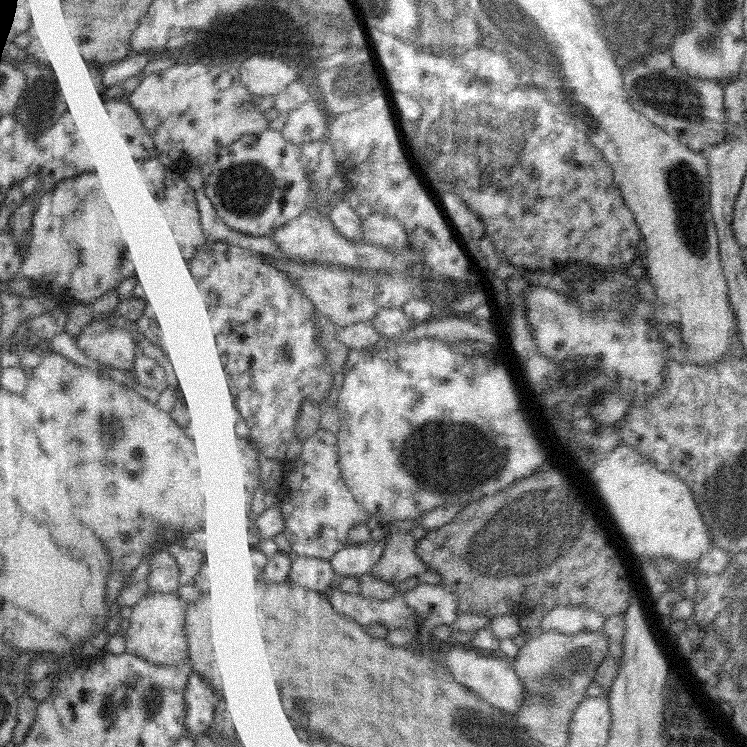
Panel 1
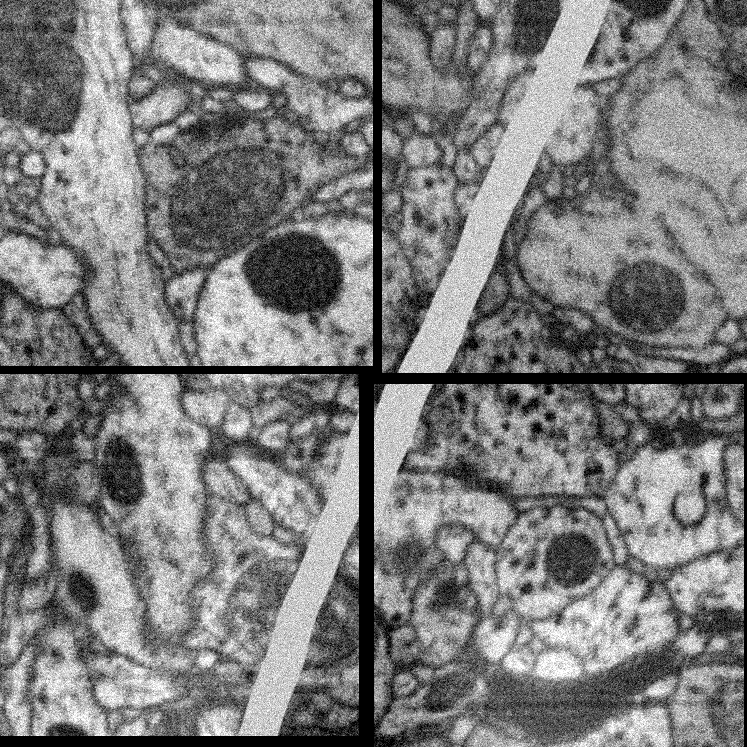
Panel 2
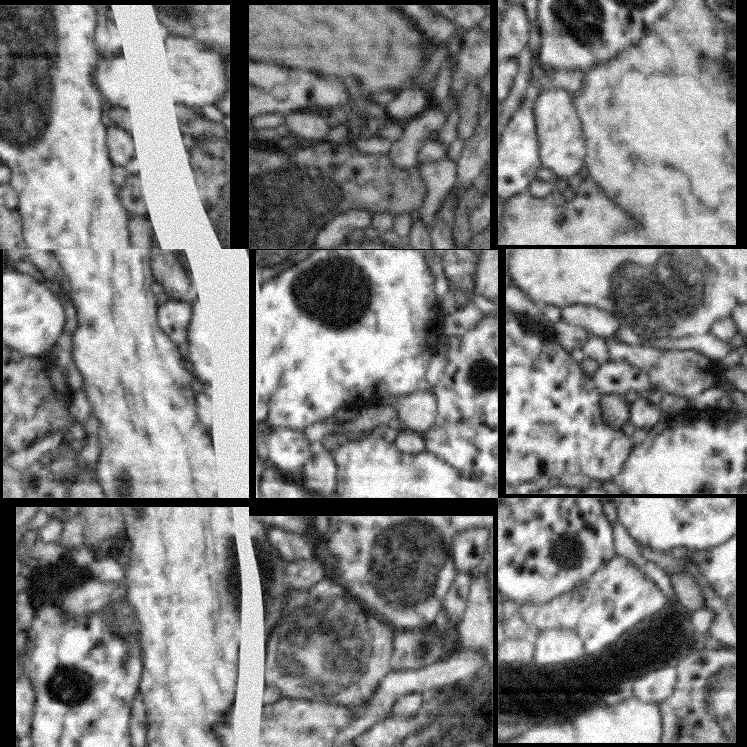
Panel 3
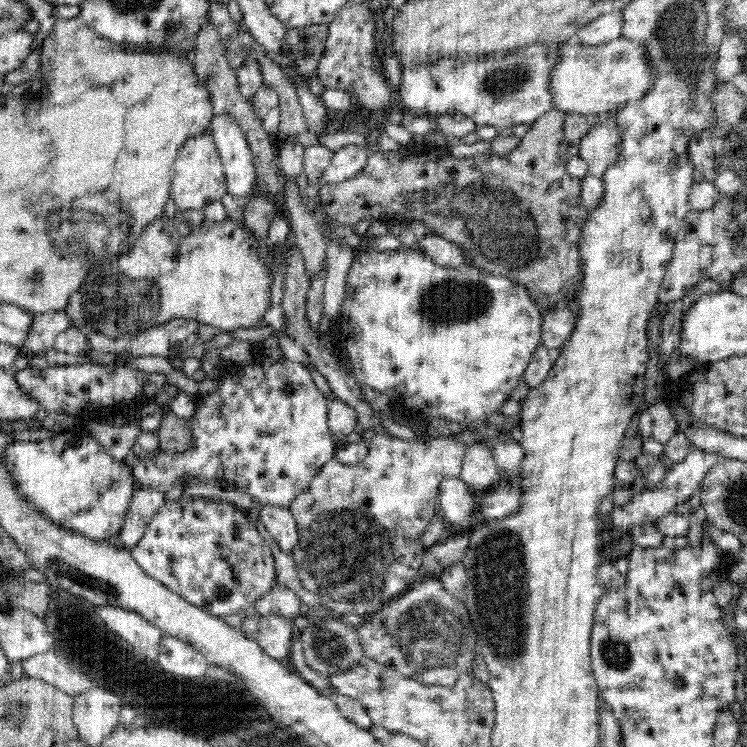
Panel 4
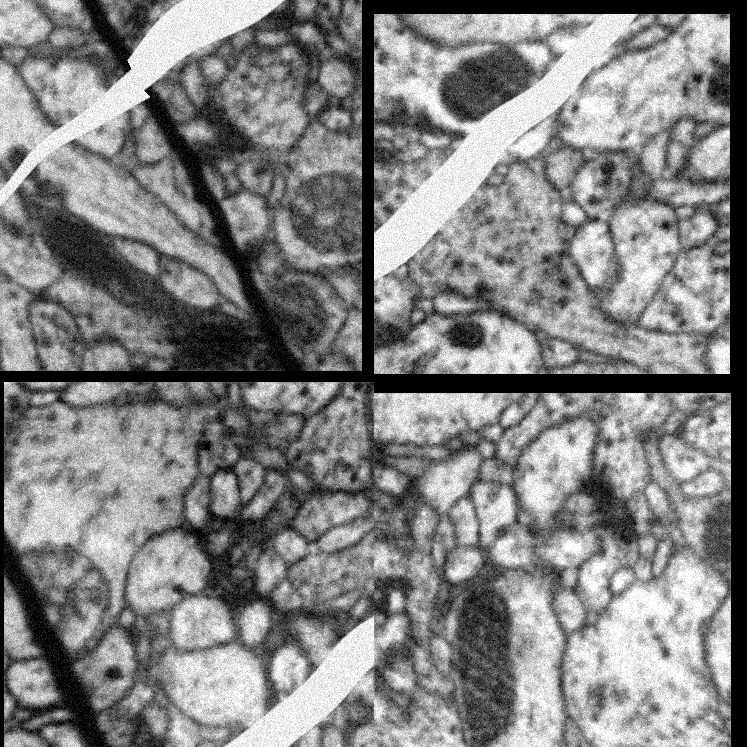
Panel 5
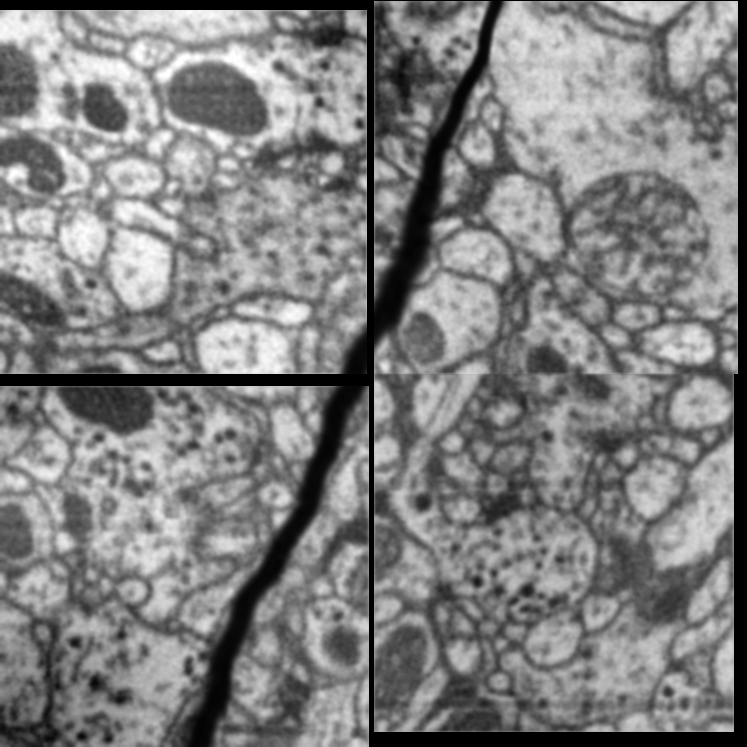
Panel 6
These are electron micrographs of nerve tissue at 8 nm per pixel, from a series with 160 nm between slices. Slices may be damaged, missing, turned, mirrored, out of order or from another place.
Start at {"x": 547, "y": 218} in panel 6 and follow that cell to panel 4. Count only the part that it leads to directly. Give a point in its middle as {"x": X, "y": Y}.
{"x": 197, "y": 179}

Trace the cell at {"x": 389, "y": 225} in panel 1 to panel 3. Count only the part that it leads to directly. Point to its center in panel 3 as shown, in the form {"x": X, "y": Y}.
{"x": 469, "y": 546}

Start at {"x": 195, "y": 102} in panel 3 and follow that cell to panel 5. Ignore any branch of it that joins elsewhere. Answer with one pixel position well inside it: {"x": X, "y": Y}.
{"x": 714, "y": 67}

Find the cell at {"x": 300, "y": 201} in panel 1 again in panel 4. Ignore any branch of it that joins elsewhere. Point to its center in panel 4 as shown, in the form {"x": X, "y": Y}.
{"x": 208, "y": 552}

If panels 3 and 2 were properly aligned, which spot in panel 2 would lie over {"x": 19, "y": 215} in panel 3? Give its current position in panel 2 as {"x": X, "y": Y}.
{"x": 40, "y": 192}

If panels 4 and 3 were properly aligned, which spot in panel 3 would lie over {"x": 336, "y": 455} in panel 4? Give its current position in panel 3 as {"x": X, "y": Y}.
{"x": 436, "y": 453}

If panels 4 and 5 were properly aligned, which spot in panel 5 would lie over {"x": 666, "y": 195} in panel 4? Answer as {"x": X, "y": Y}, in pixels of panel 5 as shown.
{"x": 656, "y": 223}

